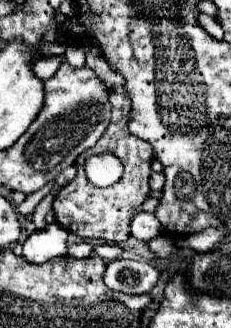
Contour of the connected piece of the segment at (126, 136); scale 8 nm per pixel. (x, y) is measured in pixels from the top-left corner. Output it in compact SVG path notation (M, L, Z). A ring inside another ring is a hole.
M124 86L112 88L110 90L110 104L112 104L112 122L106 128L104 136L96 142L94 148L90 148L88 152L82 152L82 156L76 160L76 178L66 184L64 188L60 188L60 192L54 198L54 214L56 214L56 222L60 226L64 226L66 230L74 232L80 238L102 238L108 242L116 242L116 244L124 244L130 238L130 220L136 216L136 212L142 210L142 202L148 198L150 194L150 186L148 186L148 178L152 174L150 164L154 160L154 150L148 142L132 136L128 132L128 122L130 122L130 112L132 112L132 102L128 96L128 90ZM100 152L112 152L114 156L118 156L124 164L124 174L122 178L108 188L98 188L94 184L88 182L86 174L84 174L84 160L92 154L100 154Z

